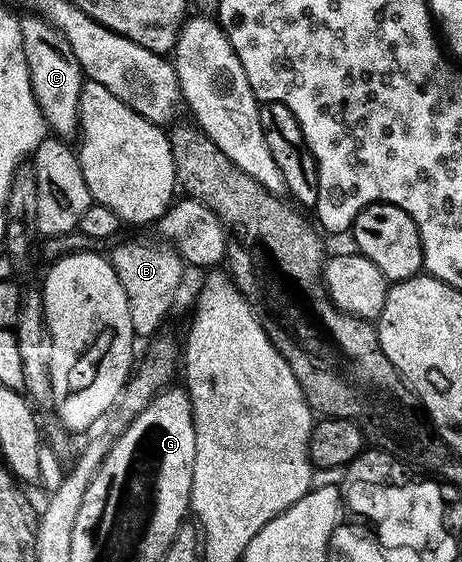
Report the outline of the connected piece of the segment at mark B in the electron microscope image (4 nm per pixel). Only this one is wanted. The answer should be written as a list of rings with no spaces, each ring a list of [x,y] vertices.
[[[129,240],[126,242],[126,244],[119,245],[118,248],[114,250],[113,256],[111,255],[111,263],[113,265],[113,269],[115,270],[115,274],[119,278],[119,282],[123,286],[123,294],[127,294],[127,310],[131,314],[131,326],[133,327],[133,335],[137,338],[141,338],[141,336],[149,336],[148,338],[153,338],[162,331],[161,323],[163,323],[164,320],[168,318],[169,311],[171,311],[173,308],[173,299],[176,298],[177,291],[179,291],[181,288],[181,279],[183,279],[185,276],[185,270],[187,271],[187,264],[185,260],[183,260],[172,247],[163,247],[166,248],[160,248],[160,246],[157,244],[144,244],[144,242],[141,240]]]

